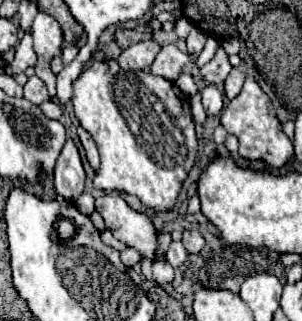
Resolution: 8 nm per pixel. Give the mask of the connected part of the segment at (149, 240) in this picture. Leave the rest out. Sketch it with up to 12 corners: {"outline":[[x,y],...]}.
{"outline":[[118,191],[98,197],[108,231],[158,261],[156,227]]}

